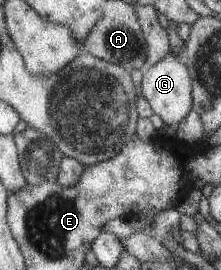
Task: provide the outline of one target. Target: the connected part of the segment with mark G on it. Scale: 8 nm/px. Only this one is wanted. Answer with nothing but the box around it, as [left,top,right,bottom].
[138,53,192,126]

